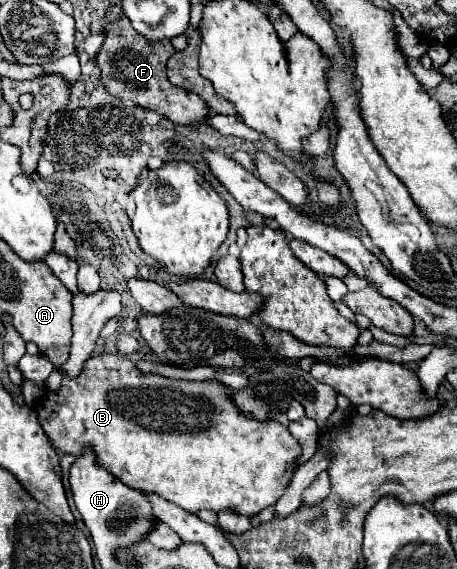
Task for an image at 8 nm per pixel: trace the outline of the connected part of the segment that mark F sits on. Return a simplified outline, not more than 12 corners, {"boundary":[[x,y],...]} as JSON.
{"boundary":[[109,24],[95,58],[107,94],[175,124],[207,106],[167,80],[169,40]]}

